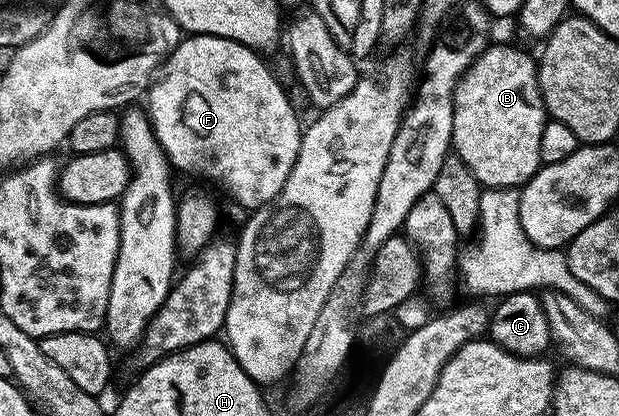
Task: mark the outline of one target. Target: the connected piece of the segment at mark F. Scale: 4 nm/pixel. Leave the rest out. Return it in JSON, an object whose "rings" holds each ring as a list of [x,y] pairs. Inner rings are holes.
{"rings":[[[202,33],[189,35],[180,41],[173,54],[165,60],[165,64],[154,76],[147,90],[149,122],[155,131],[155,139],[161,144],[165,154],[169,156],[170,166],[174,170],[182,169],[183,172],[190,173],[193,177],[202,177],[205,181],[213,180],[215,184],[222,185],[246,211],[260,209],[262,205],[268,205],[269,202],[276,199],[279,191],[283,191],[283,187],[287,183],[287,175],[292,171],[295,159],[299,155],[303,132],[302,122],[297,122],[297,113],[293,110],[293,105],[289,102],[284,87],[277,83],[276,75],[265,66],[265,61],[261,57],[264,56],[258,50],[248,49],[243,43],[232,41],[226,37],[203,35]]]}

